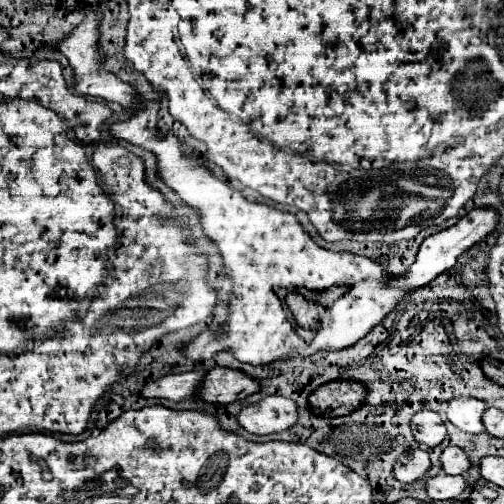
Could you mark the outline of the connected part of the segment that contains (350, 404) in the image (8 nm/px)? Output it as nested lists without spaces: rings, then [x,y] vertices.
[[[337,379],[321,385],[311,397],[309,405],[317,415],[339,417],[349,415],[363,405],[367,397],[367,385],[361,381]]]

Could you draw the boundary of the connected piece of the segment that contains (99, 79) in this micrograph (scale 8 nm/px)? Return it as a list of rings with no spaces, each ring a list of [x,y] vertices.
[[[89,15],[85,17],[85,21],[75,29],[75,33],[71,33],[69,37],[65,37],[65,41],[59,41],[57,43],[57,49],[69,59],[73,71],[75,71],[75,89],[81,93],[81,95],[93,95],[93,97],[103,97],[105,101],[117,101],[121,103],[123,107],[131,107],[135,105],[135,97],[137,97],[137,91],[129,85],[129,83],[123,83],[121,79],[117,79],[113,73],[107,73],[105,69],[99,69],[99,53],[97,53],[97,39],[99,39],[99,19],[95,15]]]

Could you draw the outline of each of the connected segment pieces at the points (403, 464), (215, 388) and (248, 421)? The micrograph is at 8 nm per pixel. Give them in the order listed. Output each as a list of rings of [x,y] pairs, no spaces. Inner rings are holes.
[[[409,449],[395,463],[395,477],[401,483],[415,483],[431,469],[431,459],[425,449]]]
[[[213,367],[209,369],[209,377],[205,377],[205,389],[201,389],[201,399],[209,403],[233,403],[259,393],[261,385],[257,379],[249,377],[239,369],[229,367]]]
[[[273,395],[265,397],[259,403],[243,407],[237,419],[249,433],[271,435],[291,429],[299,421],[299,411],[295,401],[281,395]]]

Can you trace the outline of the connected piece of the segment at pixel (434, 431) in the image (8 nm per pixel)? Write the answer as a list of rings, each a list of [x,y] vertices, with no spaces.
[[[419,411],[411,419],[411,431],[413,431],[413,437],[419,443],[425,443],[427,447],[437,447],[447,437],[445,423],[435,411]]]

